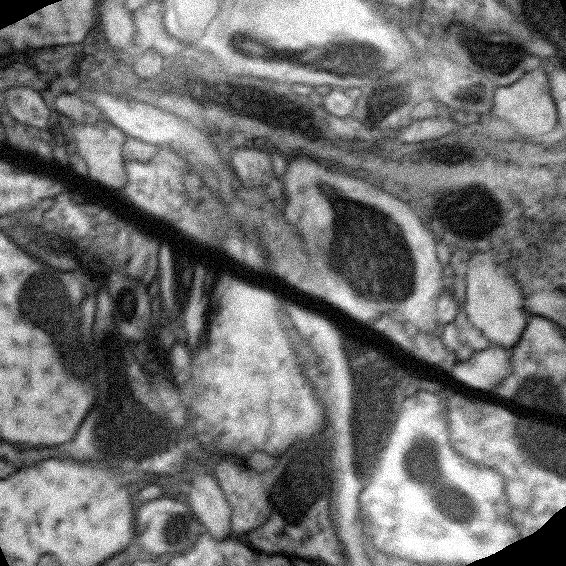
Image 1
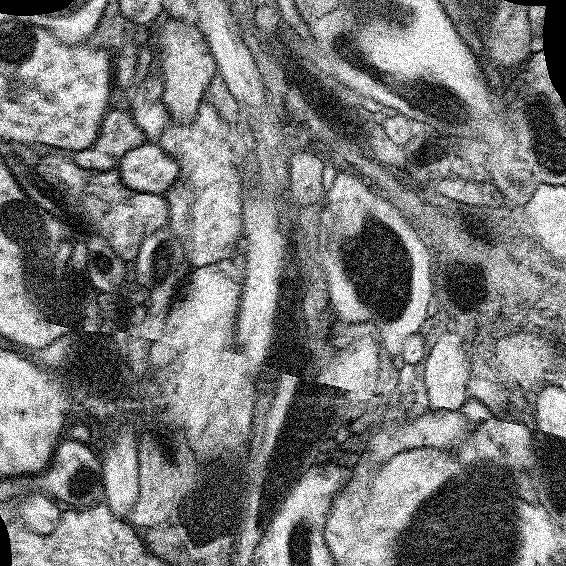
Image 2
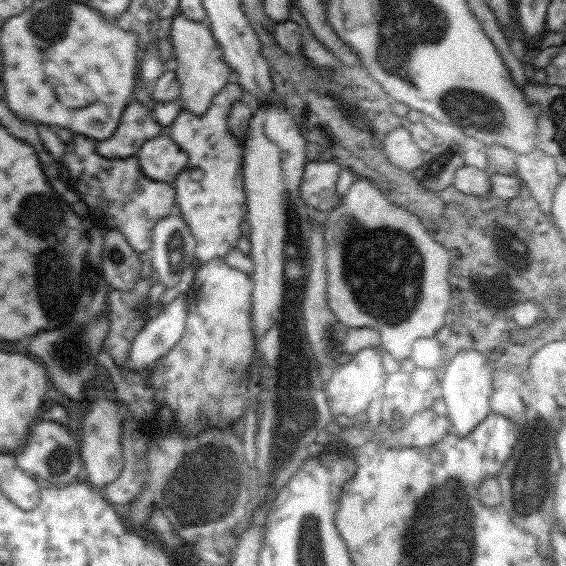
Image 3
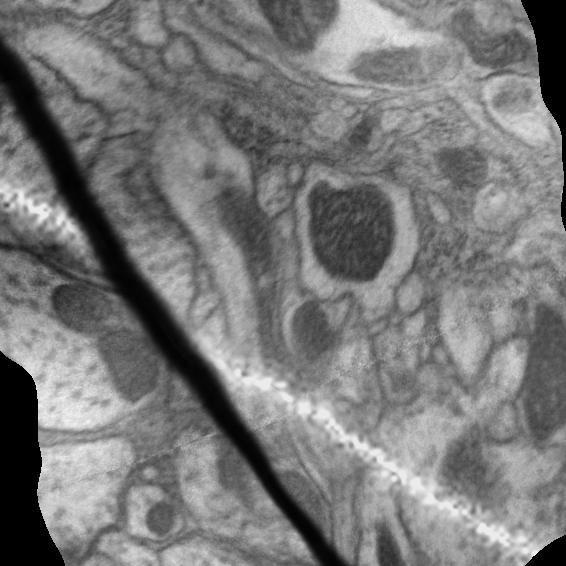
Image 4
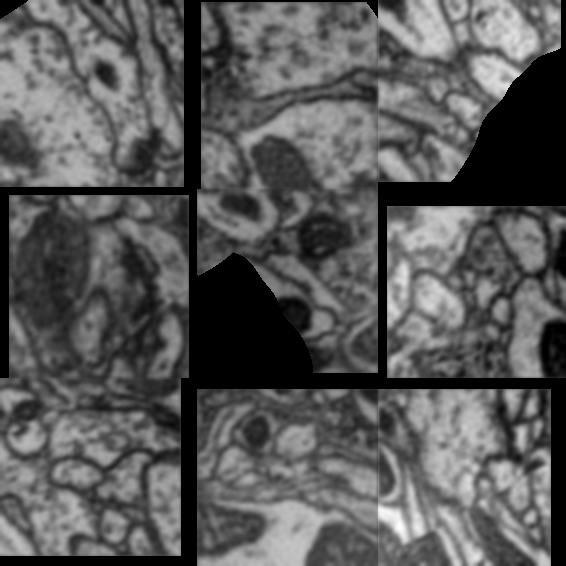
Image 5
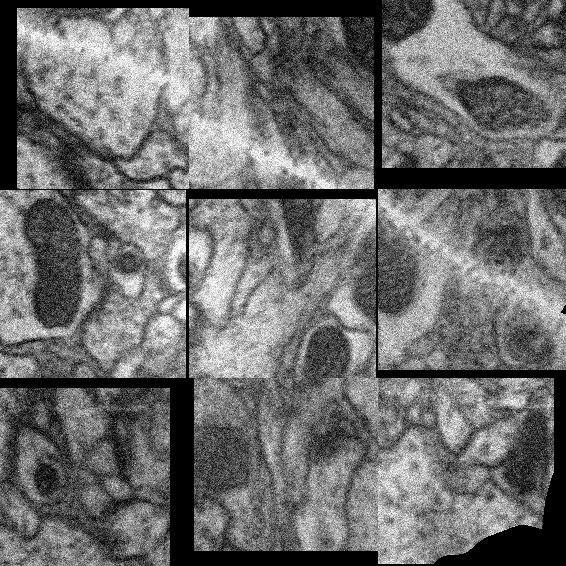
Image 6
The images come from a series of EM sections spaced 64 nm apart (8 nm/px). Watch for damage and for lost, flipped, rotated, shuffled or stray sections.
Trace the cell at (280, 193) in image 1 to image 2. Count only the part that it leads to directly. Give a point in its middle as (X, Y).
(310, 218)

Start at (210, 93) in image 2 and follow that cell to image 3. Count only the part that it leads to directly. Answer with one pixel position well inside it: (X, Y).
(239, 121)

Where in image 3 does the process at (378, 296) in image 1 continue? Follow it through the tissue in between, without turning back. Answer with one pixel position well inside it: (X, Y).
(385, 271)

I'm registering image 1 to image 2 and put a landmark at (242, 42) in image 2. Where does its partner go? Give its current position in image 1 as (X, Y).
(137, 101)

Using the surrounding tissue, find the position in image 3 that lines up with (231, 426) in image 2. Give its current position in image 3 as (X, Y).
(222, 418)

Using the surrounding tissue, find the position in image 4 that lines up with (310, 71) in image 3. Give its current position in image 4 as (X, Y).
(217, 73)

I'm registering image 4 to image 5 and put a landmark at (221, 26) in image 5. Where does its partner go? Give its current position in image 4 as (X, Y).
(120, 503)

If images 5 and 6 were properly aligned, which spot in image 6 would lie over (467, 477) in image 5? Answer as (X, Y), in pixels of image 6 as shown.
(248, 312)

